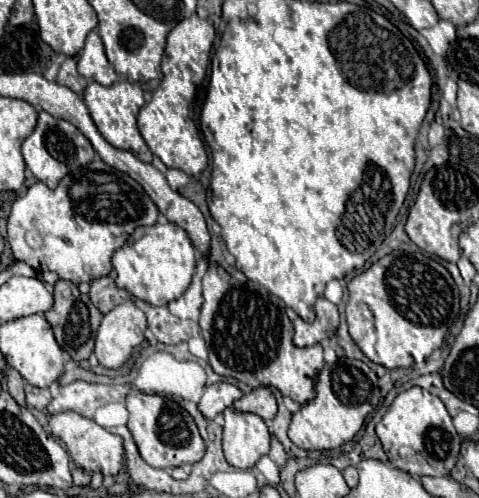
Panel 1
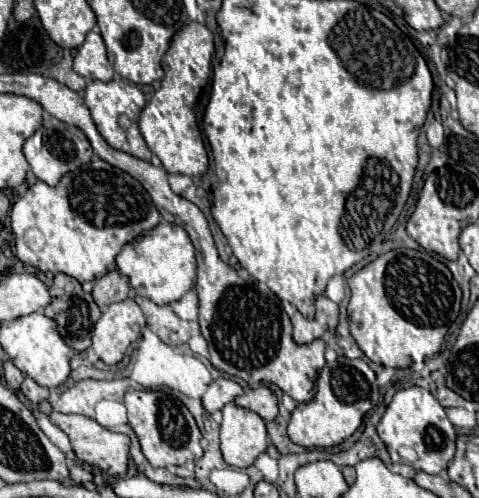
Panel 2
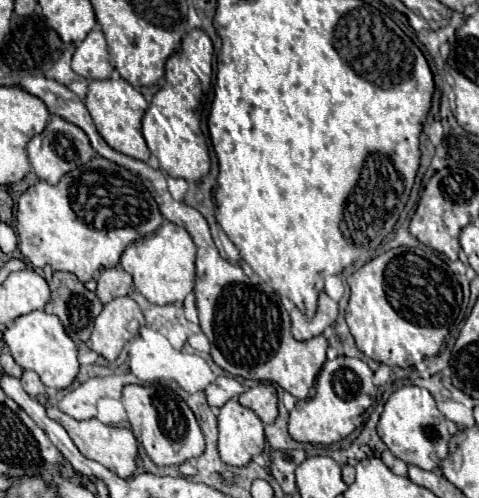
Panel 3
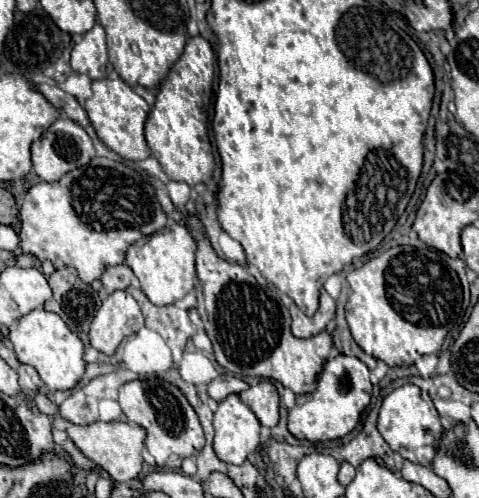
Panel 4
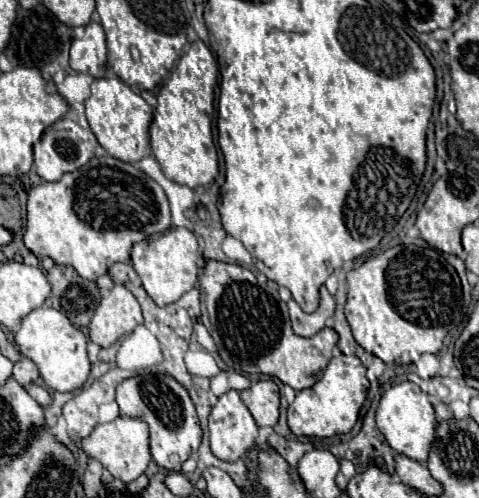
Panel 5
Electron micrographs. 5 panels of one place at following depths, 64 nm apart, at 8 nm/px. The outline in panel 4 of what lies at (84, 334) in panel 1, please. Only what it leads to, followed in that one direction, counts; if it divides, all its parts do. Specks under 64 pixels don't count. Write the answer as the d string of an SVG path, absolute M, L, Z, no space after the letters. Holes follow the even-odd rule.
M74 268L56 270L48 278L48 284L54 294L44 308L60 314L76 334L86 334L96 310L100 308L98 292L82 282Z

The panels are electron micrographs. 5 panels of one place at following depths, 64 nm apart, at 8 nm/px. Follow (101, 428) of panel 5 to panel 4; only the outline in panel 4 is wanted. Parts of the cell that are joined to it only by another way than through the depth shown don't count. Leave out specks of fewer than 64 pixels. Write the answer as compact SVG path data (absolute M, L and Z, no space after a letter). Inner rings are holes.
M94 422L90 426L68 424L68 436L86 458L94 460L116 482L130 482L140 476L144 466L142 450L144 450L146 432L138 424L130 424L130 422Z

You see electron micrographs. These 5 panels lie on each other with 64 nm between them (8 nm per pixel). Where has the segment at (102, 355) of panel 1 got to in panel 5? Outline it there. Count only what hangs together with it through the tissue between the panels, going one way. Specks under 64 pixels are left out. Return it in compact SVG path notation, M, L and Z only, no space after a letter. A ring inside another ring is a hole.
M114 284L90 320L90 340L106 348L120 336L132 332L138 324L142 324L138 300L124 284Z

